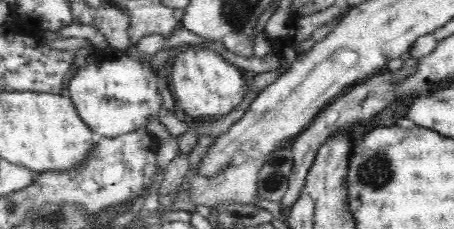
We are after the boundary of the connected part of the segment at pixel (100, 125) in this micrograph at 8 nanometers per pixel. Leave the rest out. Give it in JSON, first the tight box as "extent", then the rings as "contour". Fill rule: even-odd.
{"extent":[66,50,163,141],"contour":[[[114,50],[108,56],[78,68],[76,74],[71,73],[66,85],[80,119],[92,130],[95,141],[145,128],[147,119],[158,116],[163,108],[157,73],[148,63],[134,59],[124,51]]]}

